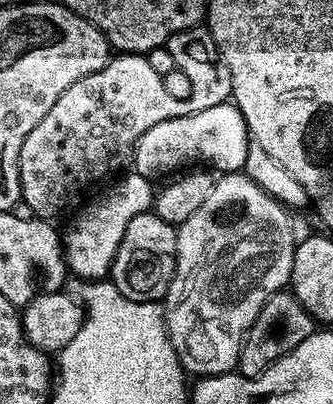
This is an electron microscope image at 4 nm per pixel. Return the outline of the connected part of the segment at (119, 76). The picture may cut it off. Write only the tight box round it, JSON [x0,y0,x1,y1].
[20,27,232,219]

